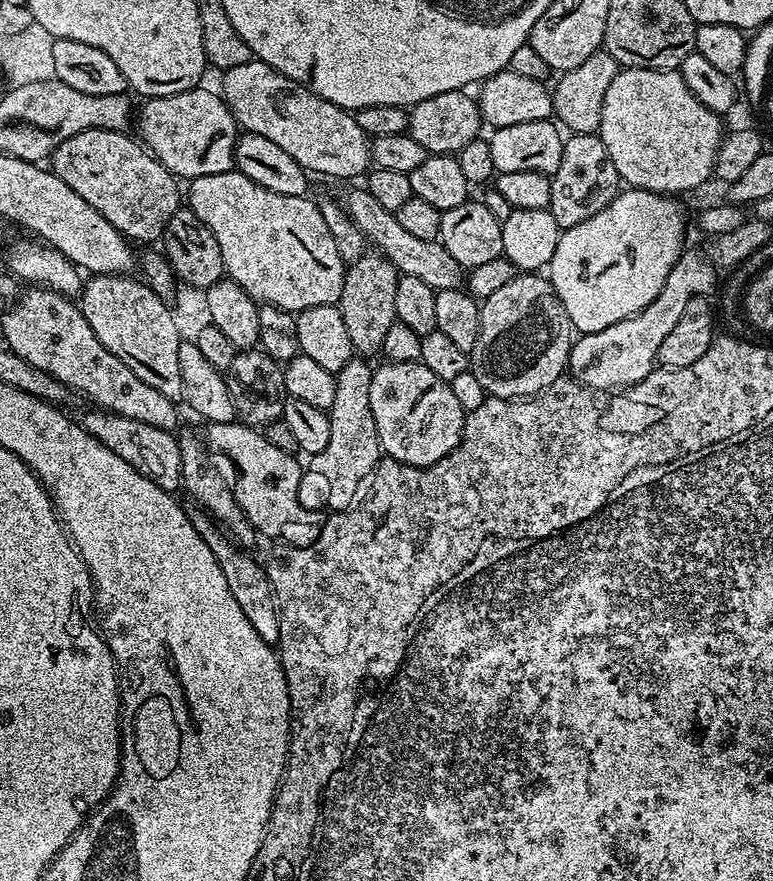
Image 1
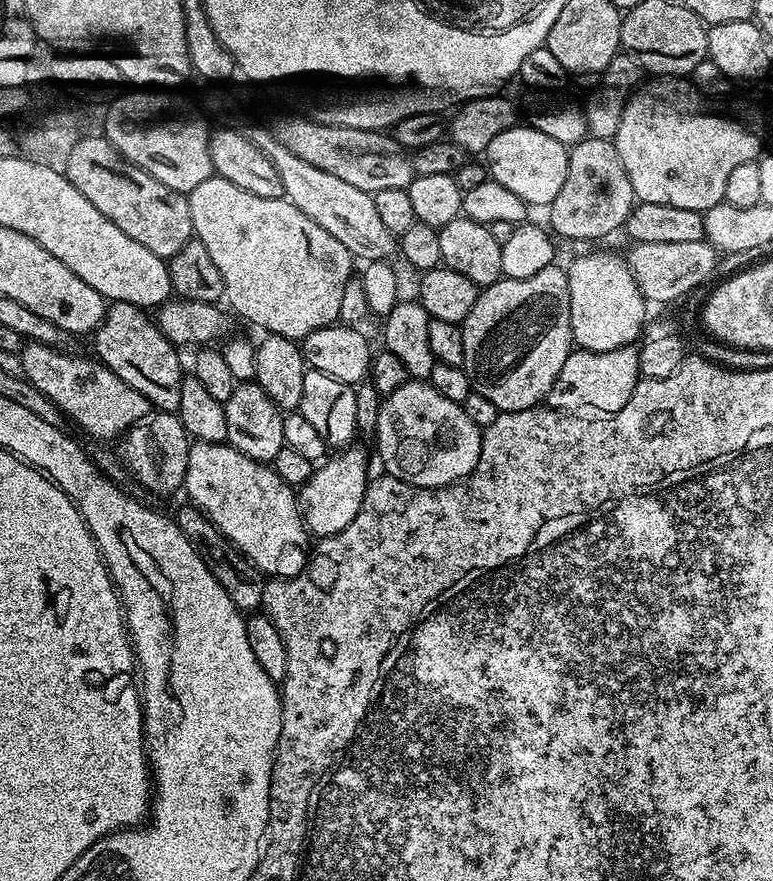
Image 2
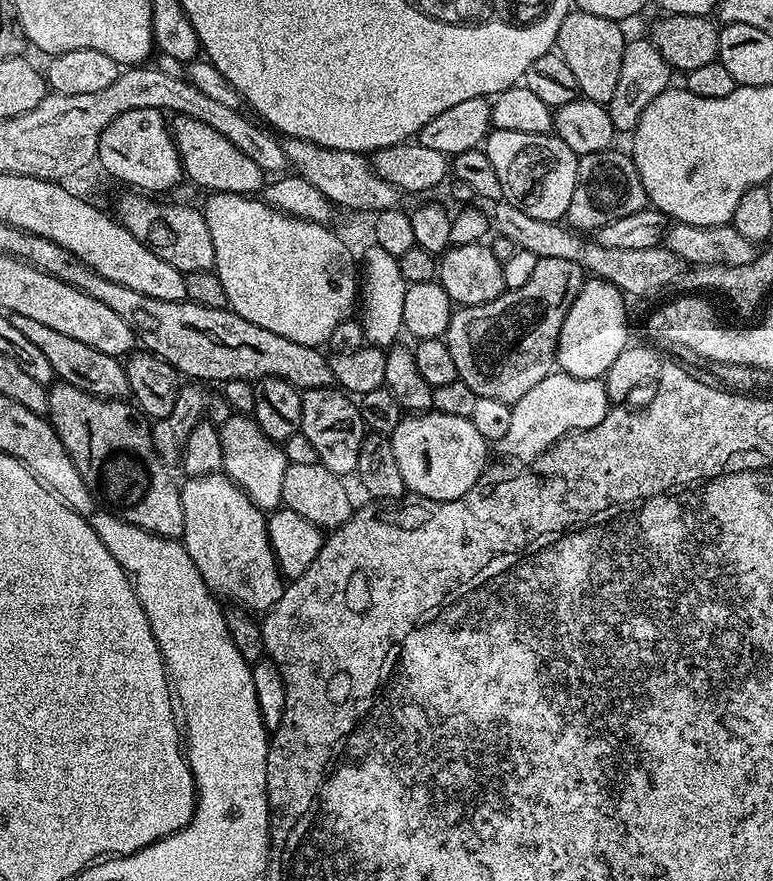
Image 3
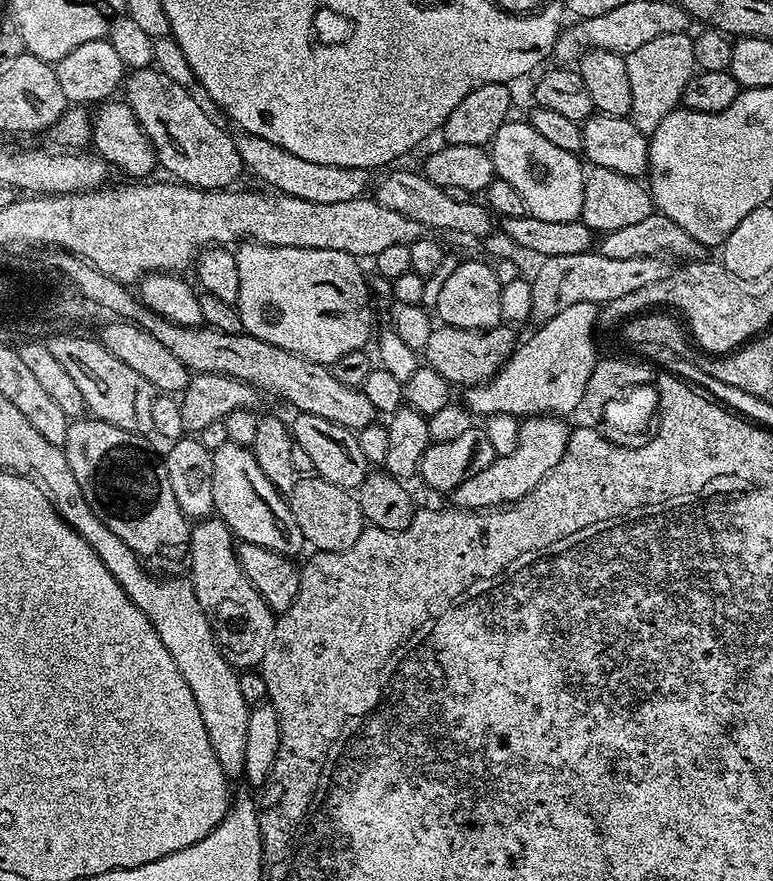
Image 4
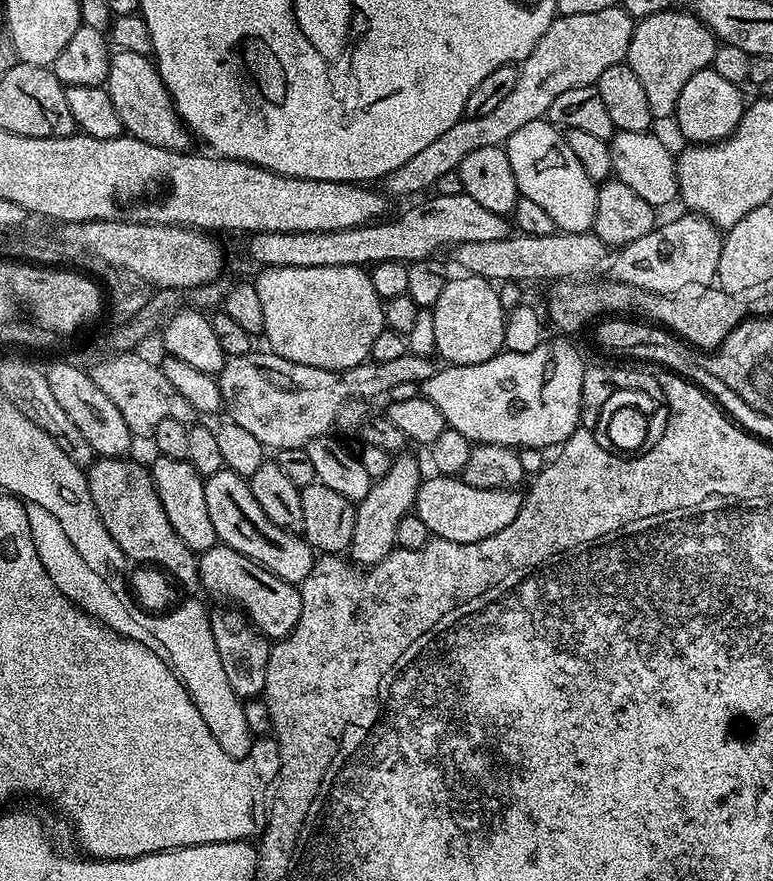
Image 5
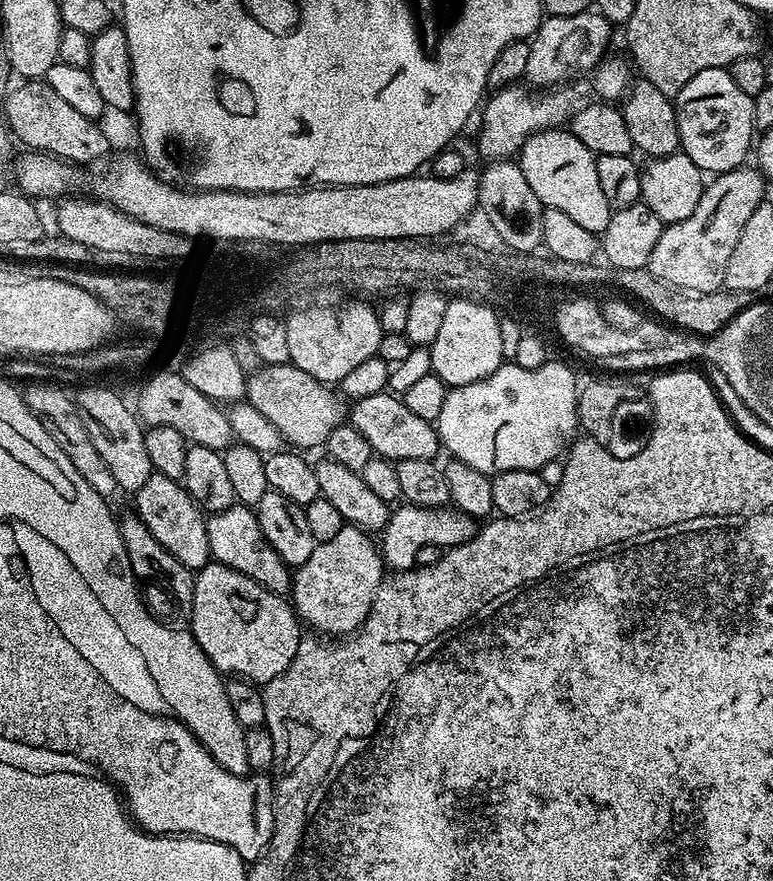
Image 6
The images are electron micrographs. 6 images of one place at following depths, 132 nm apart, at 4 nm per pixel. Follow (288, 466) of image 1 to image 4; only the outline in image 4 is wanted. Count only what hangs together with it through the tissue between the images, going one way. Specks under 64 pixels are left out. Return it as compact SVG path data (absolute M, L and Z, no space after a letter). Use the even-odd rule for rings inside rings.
M200 518L191 525L187 563L192 563L190 579L198 606L210 622L221 654L237 670L252 670L260 665L272 641L277 613L258 594L240 565L231 529L219 518Z

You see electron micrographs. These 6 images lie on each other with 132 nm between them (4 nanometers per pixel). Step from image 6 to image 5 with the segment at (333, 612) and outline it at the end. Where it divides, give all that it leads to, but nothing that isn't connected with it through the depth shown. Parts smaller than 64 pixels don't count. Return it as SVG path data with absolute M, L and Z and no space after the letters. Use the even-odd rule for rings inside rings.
M397 455L388 473L381 480L375 481L366 498L362 498L356 504L350 556L357 565L371 566L382 562L382 558L386 558L391 554L392 549L397 547L398 522L413 511L422 479L419 462L408 455Z

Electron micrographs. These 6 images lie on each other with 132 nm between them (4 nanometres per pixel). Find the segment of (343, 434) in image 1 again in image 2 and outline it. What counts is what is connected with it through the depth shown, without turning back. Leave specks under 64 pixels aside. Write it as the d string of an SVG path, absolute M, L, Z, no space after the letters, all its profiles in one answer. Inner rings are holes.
M345 446L329 455L313 471L308 482L299 485L300 516L304 519L304 527L313 537L333 536L346 530L346 526L357 523L356 515L361 514L364 507L364 492L369 486L370 475L368 476L367 454L354 447Z

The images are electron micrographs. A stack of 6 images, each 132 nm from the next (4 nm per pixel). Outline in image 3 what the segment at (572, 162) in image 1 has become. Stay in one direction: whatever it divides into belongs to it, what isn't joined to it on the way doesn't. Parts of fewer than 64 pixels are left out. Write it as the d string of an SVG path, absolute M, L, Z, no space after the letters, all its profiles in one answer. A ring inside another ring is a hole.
M607 148L580 157L578 182L574 182L574 195L570 198L566 220L573 229L581 233L595 233L596 229L610 222L618 222L618 218L626 218L626 214L634 214L648 204L648 191L642 186L636 163L627 151L616 151Z

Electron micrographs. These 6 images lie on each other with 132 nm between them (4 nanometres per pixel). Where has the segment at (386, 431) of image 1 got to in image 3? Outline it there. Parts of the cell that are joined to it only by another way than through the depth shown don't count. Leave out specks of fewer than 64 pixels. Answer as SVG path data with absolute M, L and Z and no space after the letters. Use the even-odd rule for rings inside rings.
M429 410L405 415L390 439L405 489L409 493L417 492L416 496L425 501L462 498L462 494L466 494L466 490L474 487L484 475L489 463L489 441L478 432L471 418L458 418L458 414Z

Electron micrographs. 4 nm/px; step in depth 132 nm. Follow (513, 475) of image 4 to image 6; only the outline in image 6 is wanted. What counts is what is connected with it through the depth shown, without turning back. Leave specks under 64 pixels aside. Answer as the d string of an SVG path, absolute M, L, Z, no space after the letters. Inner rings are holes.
M401 503L400 509L393 511L388 517L388 524L382 530L382 555L389 569L404 572L408 568L417 567L416 555L422 546L427 544L455 546L465 544L478 531L478 524L473 517L452 506L442 508L419 508L416 504Z

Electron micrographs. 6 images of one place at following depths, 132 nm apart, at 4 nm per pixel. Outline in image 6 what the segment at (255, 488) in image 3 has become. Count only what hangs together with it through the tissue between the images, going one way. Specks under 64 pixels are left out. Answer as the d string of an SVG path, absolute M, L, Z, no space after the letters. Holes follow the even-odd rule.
M233 502L225 512L211 513L207 517L207 521L206 538L210 542L210 557L215 563L225 564L254 578L254 582L266 586L266 590L279 596L287 597L291 593L293 573L290 571L289 565L284 564L282 558L278 558L278 554L270 546L270 542L266 542L266 538L262 534L262 526L258 522L255 511L249 505Z

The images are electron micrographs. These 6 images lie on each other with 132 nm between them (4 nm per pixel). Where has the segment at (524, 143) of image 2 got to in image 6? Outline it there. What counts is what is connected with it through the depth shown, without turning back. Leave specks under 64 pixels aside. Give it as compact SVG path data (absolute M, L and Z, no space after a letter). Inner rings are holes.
M563 127L547 128L530 136L520 147L518 163L530 190L538 194L545 208L563 210L578 226L597 234L603 234L610 222L613 210L602 194L602 182L598 182L596 156L570 130Z

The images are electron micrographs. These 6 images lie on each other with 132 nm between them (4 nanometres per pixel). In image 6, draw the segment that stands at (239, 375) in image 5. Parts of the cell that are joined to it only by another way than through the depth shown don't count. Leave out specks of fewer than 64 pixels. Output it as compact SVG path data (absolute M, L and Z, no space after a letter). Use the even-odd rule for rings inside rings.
M290 362L265 364L251 373L246 380L246 400L270 420L281 441L296 450L319 449L330 438L330 430L346 420L345 401L329 385L310 378L306 370L298 370Z

